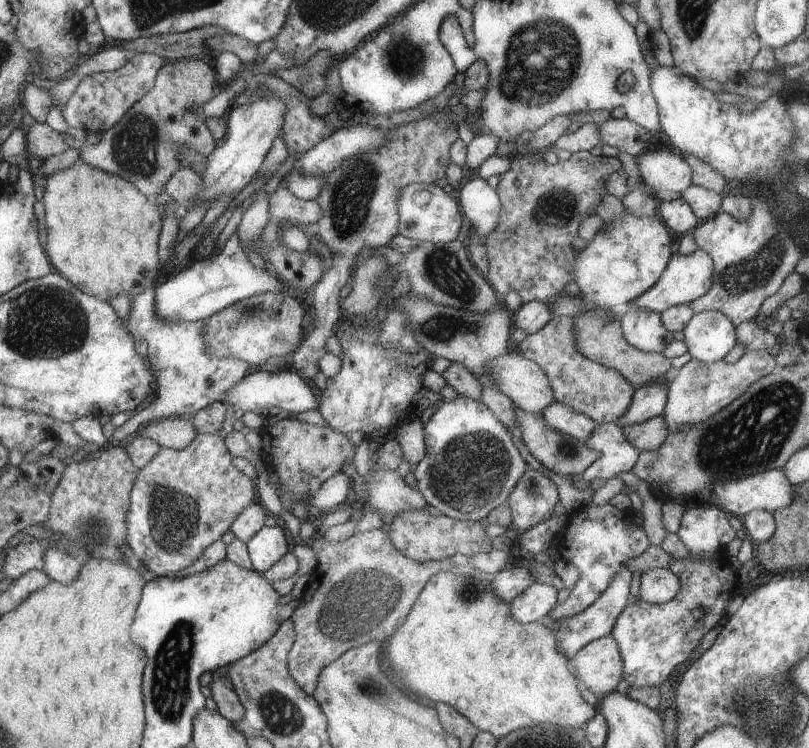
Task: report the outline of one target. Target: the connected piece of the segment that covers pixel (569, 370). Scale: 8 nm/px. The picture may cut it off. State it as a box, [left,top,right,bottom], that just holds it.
[517,316,636,423]

